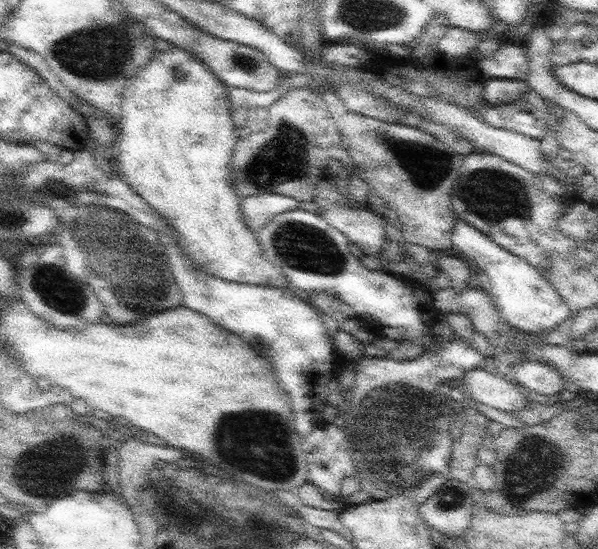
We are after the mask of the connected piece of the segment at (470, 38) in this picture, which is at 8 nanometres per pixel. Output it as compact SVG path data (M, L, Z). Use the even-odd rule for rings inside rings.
M452 26L439 39L435 49L440 50L451 58L463 58L463 56L468 56L472 50L477 49L481 40L483 40L481 33Z

